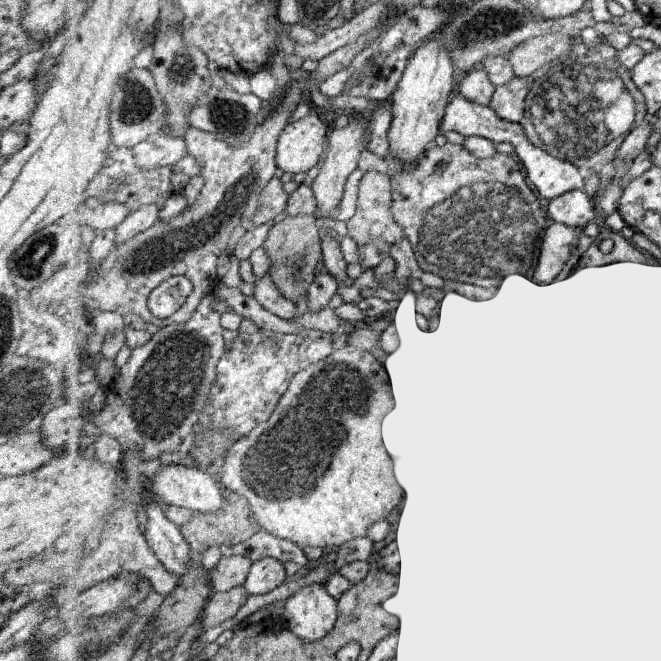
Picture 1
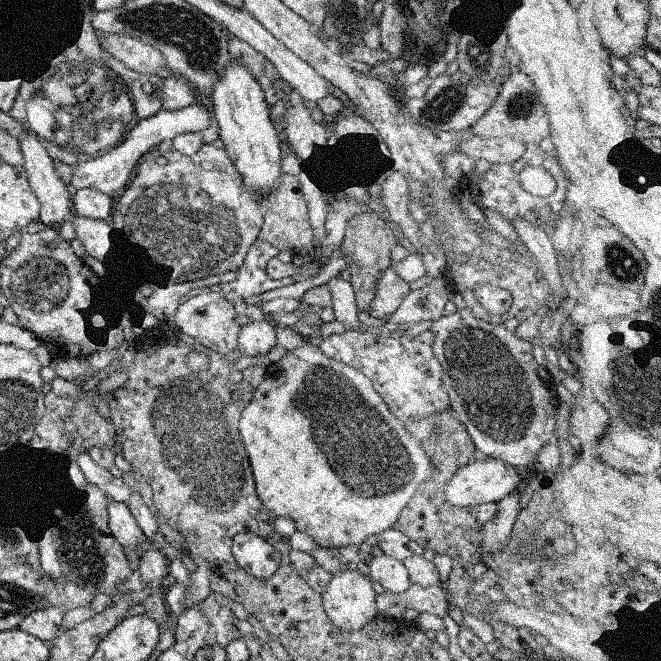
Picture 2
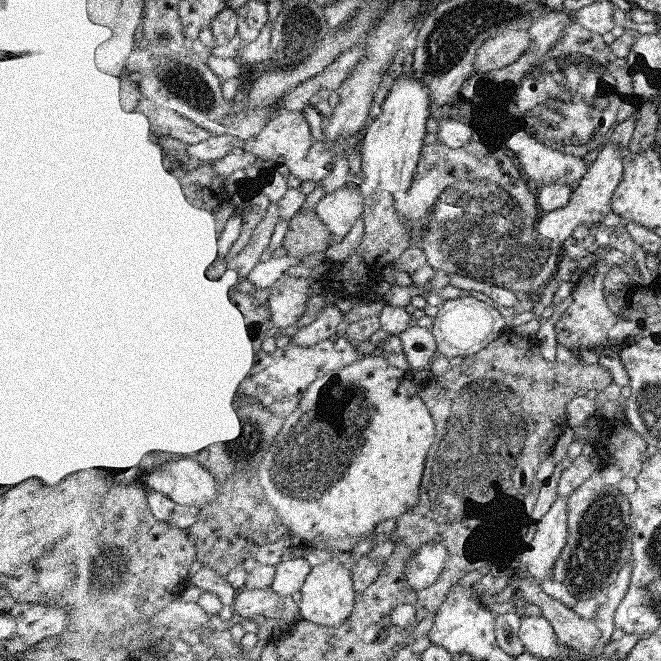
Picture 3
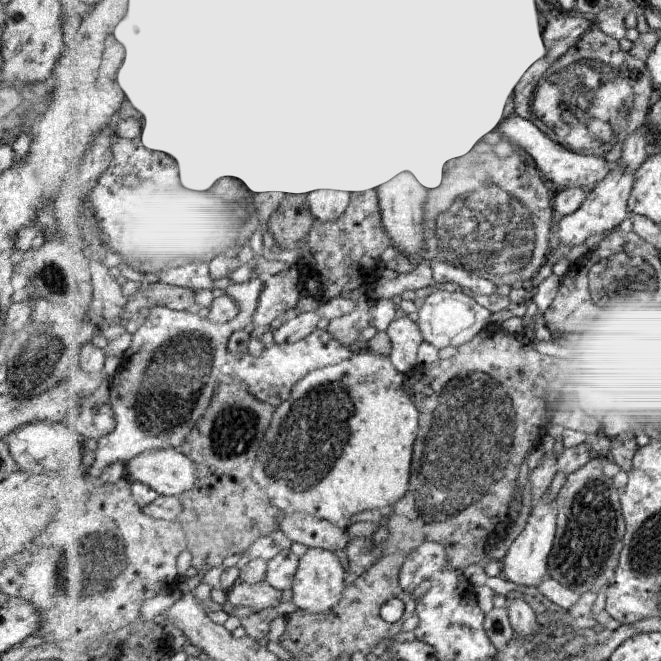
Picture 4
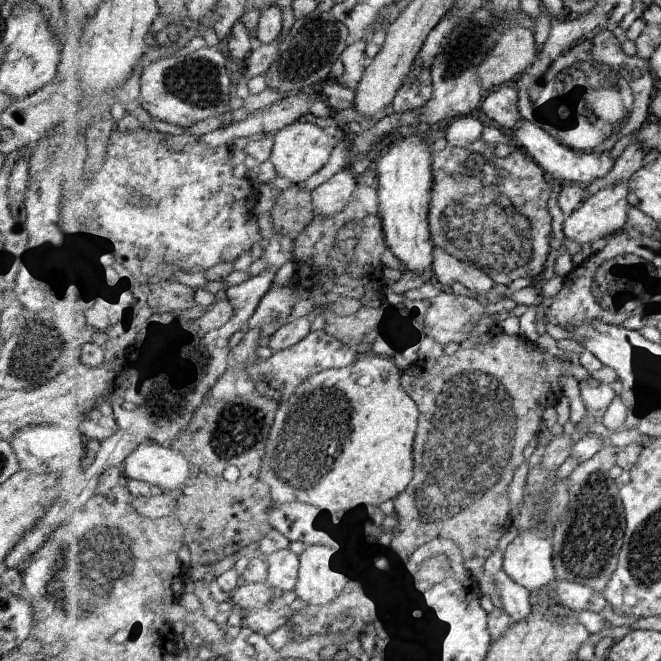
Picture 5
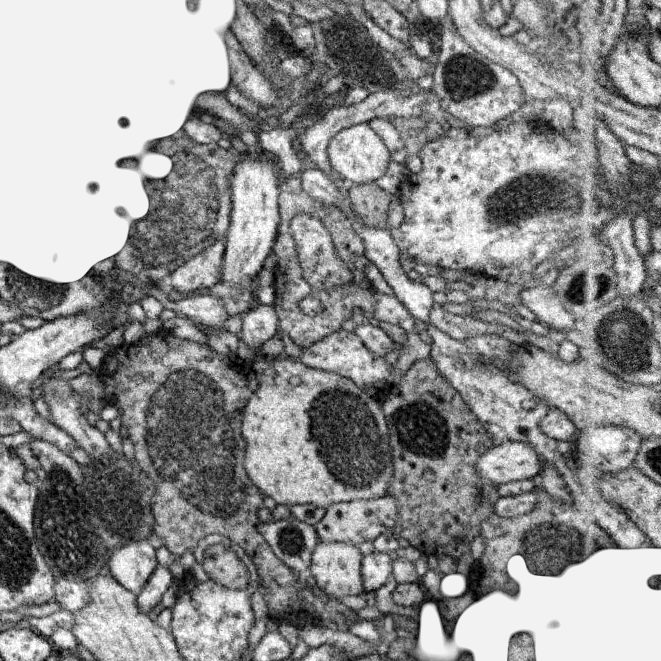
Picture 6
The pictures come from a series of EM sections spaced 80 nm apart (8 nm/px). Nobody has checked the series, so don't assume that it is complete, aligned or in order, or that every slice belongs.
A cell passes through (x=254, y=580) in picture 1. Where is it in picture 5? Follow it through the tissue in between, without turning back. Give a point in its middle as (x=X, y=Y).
(x=284, y=567)

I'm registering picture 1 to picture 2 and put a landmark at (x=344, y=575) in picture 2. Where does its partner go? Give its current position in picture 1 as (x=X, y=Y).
(x=316, y=575)

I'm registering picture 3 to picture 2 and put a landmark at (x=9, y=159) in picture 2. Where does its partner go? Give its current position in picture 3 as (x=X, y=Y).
(x=637, y=154)

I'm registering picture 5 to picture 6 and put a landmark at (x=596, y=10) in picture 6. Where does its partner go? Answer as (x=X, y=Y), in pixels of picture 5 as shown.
(x=64, y=10)

